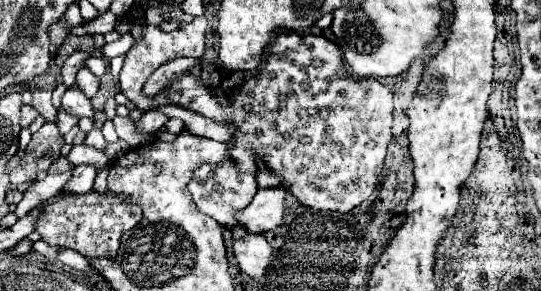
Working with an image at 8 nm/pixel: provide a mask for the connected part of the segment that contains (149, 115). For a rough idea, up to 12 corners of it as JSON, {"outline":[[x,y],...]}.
{"outline":[[158,108],[136,120],[142,132],[154,132],[170,118]]}

